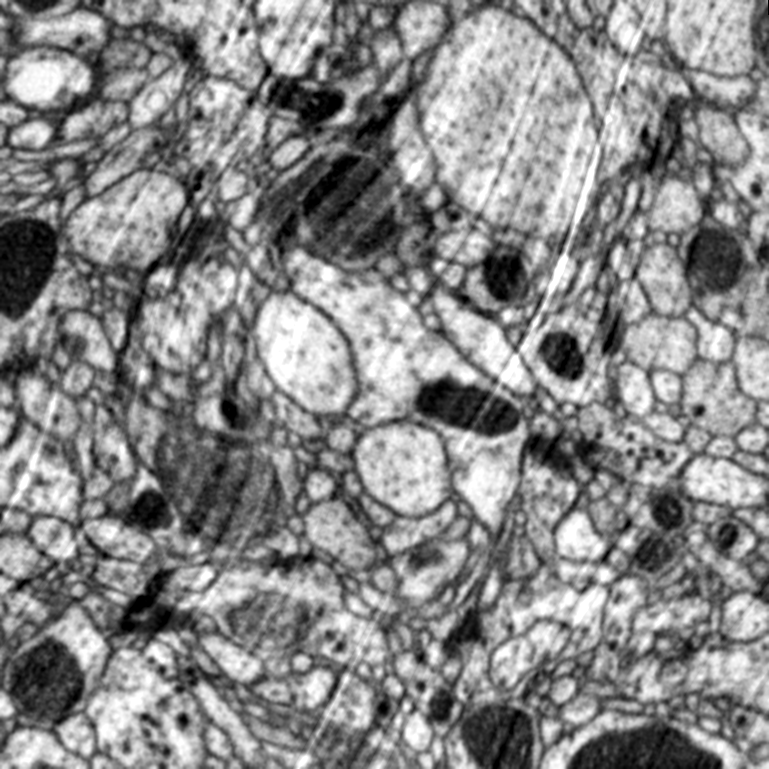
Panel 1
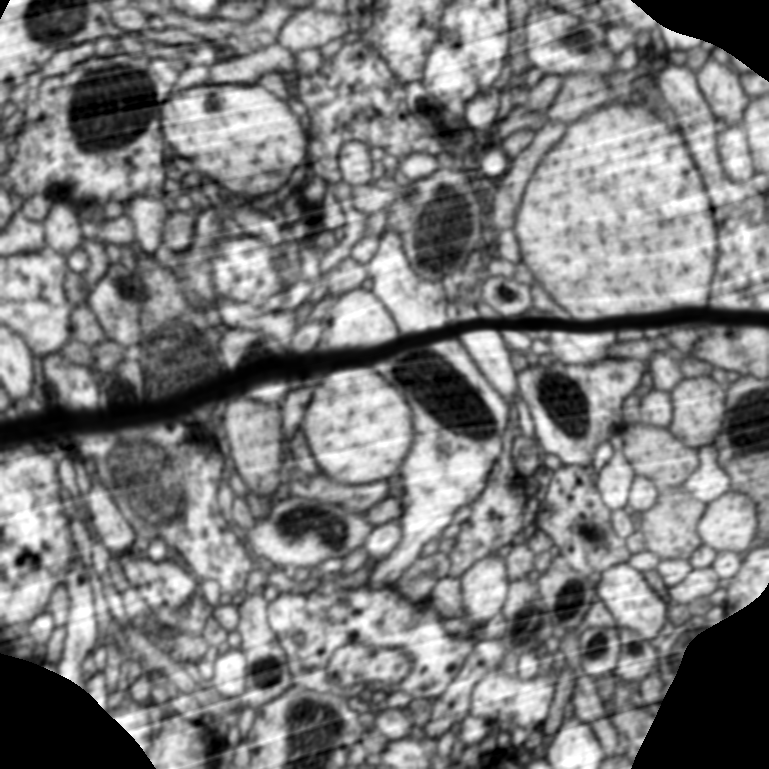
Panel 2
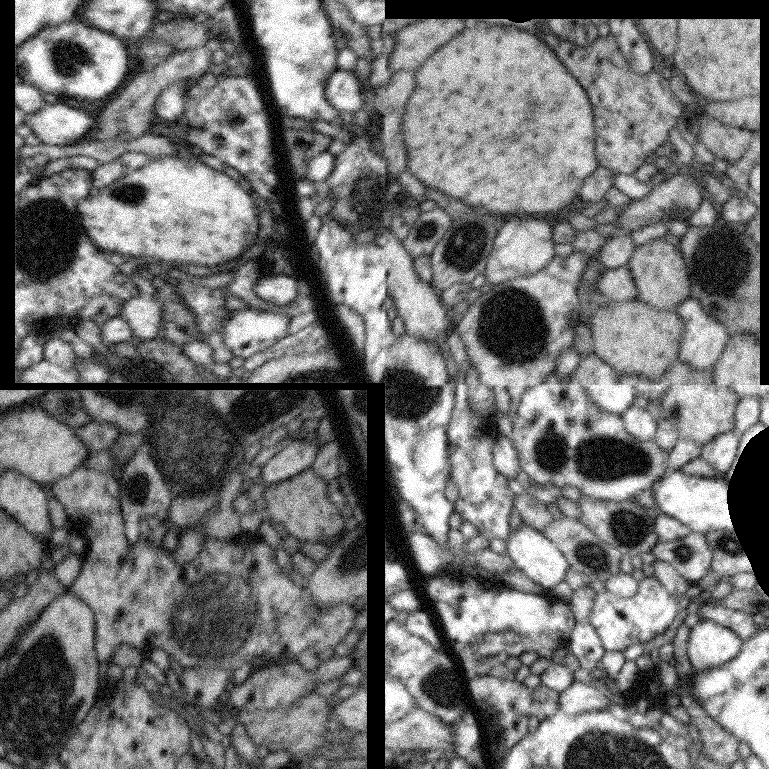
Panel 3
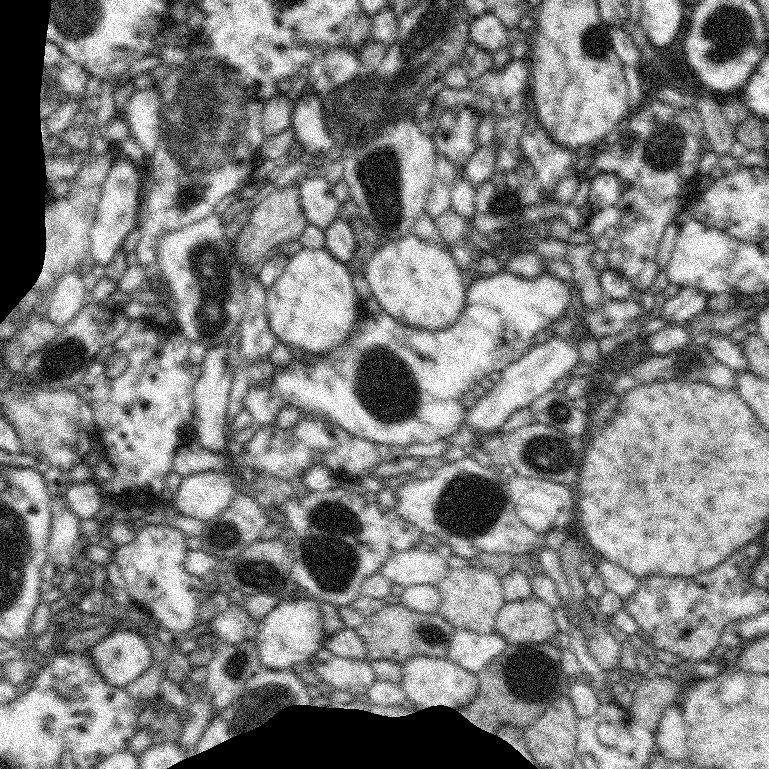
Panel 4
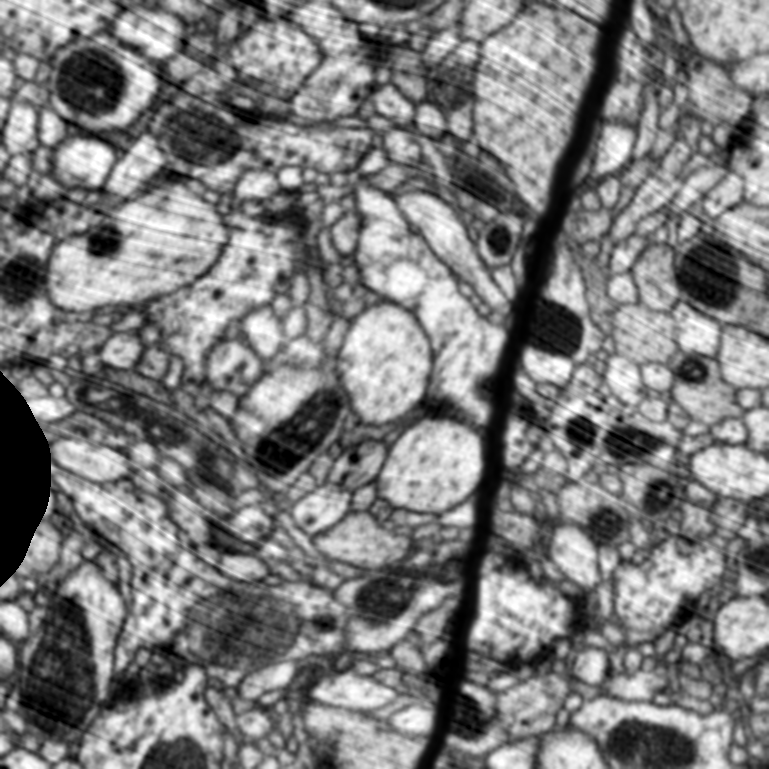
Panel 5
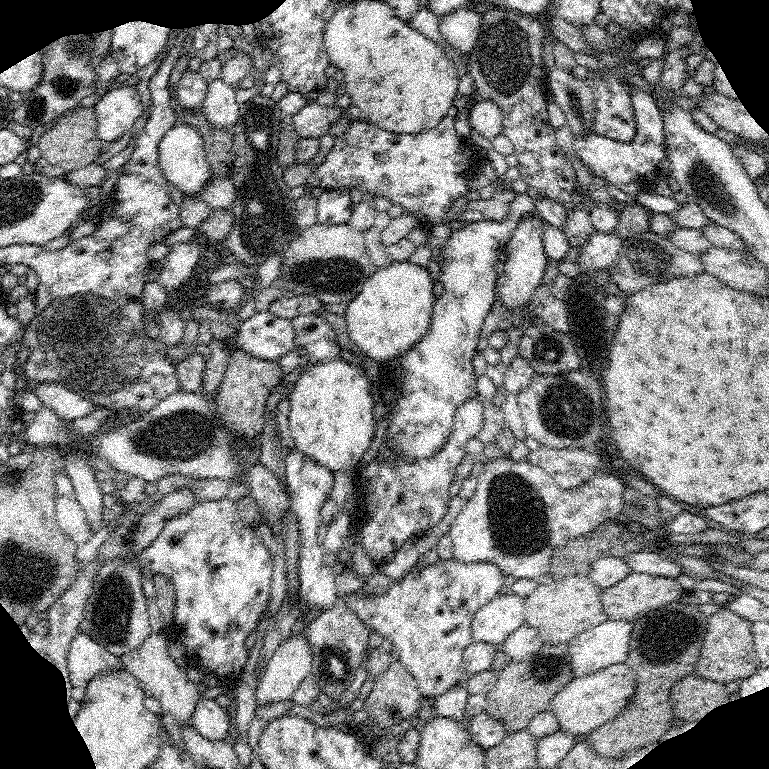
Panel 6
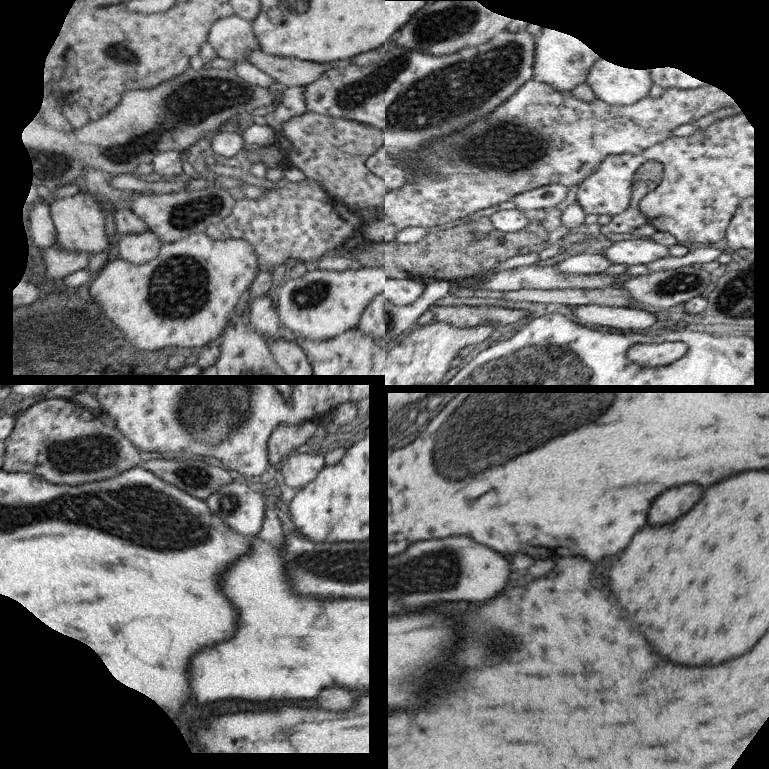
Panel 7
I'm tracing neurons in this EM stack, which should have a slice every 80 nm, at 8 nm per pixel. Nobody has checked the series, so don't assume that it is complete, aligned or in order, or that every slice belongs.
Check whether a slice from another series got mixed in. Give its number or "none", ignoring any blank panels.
7

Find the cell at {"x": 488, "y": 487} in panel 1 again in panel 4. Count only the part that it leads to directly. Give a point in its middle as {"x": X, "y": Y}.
{"x": 401, "y": 386}

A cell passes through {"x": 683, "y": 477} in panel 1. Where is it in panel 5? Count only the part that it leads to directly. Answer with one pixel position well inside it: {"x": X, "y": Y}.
{"x": 735, "y": 473}

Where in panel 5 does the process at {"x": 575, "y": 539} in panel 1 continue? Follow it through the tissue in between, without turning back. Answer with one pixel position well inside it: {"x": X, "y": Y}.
{"x": 573, "y": 552}

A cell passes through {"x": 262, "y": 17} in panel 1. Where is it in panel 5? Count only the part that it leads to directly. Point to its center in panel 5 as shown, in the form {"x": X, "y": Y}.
{"x": 341, "y": 85}

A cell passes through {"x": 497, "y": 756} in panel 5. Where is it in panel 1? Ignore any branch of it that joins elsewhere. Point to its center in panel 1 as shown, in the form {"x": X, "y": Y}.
{"x": 632, "y": 760}

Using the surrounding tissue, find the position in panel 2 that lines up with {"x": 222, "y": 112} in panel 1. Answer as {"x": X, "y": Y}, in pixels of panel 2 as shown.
{"x": 366, "y": 89}

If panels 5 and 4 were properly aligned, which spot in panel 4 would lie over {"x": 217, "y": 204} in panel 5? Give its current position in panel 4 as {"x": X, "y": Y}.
{"x": 598, "y": 146}

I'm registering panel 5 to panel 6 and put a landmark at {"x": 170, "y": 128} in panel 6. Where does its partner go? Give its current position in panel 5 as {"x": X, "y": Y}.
{"x": 62, "y": 454}

